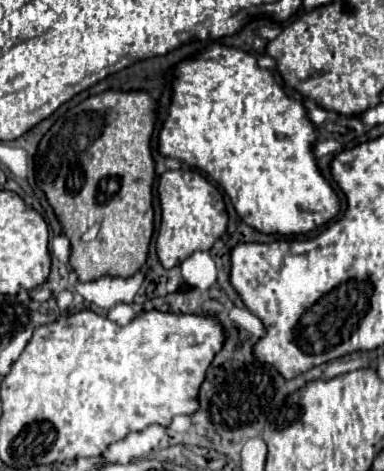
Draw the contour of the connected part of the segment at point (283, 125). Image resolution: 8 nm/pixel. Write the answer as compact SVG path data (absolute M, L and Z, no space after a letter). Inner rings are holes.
M213 43L209 45L199 57L195 59L189 59L189 61L183 61L175 67L173 71L175 79L173 79L173 99L171 99L171 109L169 109L169 117L163 125L163 131L159 133L159 151L165 155L165 157L175 157L191 167L197 167L201 171L205 171L209 177L213 177L225 191L227 195L231 197L233 205L235 205L235 211L239 213L239 217L243 219L243 223L247 223L249 227L261 231L261 233L279 233L279 235L303 235L303 233L309 233L317 227L323 227L325 223L329 223L333 217L337 217L339 213L339 207L341 207L341 201L339 201L339 195L335 193L335 189L327 183L327 179L321 175L319 167L317 167L317 161L315 161L315 153L313 153L313 147L315 147L315 141L317 141L317 133L315 133L315 127L307 115L307 109L303 107L301 101L295 101L291 99L283 87L275 81L273 73L269 69L263 69L257 65L255 57L241 51L241 49L235 49L235 47L225 47L225 45L219 45L219 43Z

